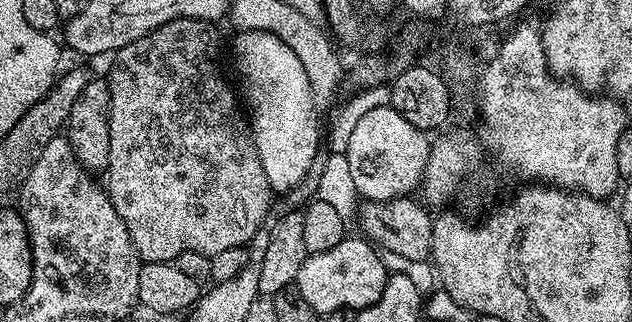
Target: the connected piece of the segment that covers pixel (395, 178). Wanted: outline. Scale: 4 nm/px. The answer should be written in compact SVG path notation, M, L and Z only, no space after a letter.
M392 107L369 110L353 127L345 152L348 167L352 169L352 182L356 182L359 197L363 201L409 197L422 183L424 166L432 147L429 138L431 137L425 131L412 126Z

